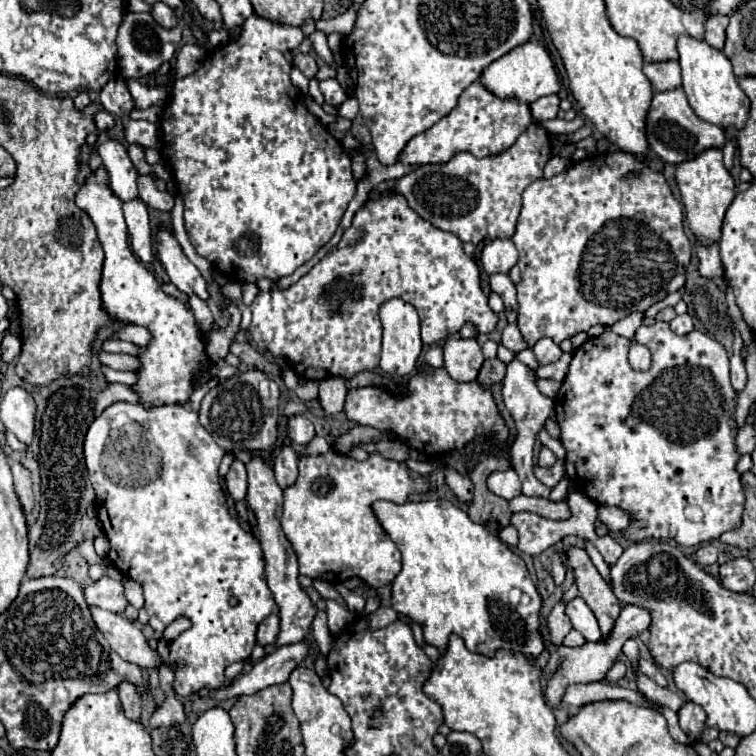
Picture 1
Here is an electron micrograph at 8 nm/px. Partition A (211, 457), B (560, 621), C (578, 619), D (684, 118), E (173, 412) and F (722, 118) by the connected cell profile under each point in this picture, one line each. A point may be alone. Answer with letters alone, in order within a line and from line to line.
A E
B
C
D
F

